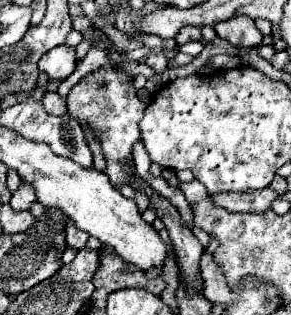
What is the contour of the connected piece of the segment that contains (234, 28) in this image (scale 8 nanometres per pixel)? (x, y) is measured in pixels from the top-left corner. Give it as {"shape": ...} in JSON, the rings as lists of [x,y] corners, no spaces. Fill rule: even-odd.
{"shape":[[[233,16],[225,22],[217,22],[215,32],[217,32],[217,36],[229,40],[237,48],[257,46],[263,40],[263,34],[257,30],[255,22],[245,16]]]}

